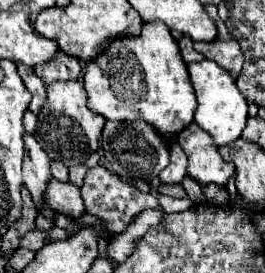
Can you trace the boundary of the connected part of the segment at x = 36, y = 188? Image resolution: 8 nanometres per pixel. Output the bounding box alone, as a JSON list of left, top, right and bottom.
[23,133,51,205]

